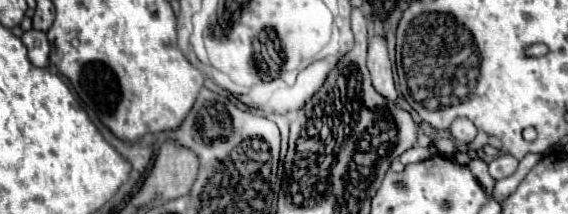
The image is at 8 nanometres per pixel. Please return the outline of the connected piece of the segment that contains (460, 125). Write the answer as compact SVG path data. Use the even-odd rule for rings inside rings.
M456 119L450 127L450 133L452 137L458 141L458 143L464 143L464 145L470 145L478 133L478 129L474 127L472 121L468 119Z

